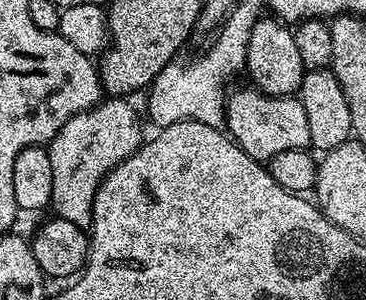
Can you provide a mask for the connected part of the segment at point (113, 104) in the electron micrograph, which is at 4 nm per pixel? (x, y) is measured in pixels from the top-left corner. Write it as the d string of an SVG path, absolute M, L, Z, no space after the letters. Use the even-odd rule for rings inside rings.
M109 96L93 109L74 114L70 119L66 119L66 123L62 123L58 135L54 135L54 139L46 146L50 155L50 168L54 174L51 212L57 217L66 219L66 223L74 223L74 227L85 231L91 230L92 204L98 187L104 182L108 172L124 162L145 140L146 134L140 130L140 117L136 114L135 107L128 101L131 100L127 96Z

